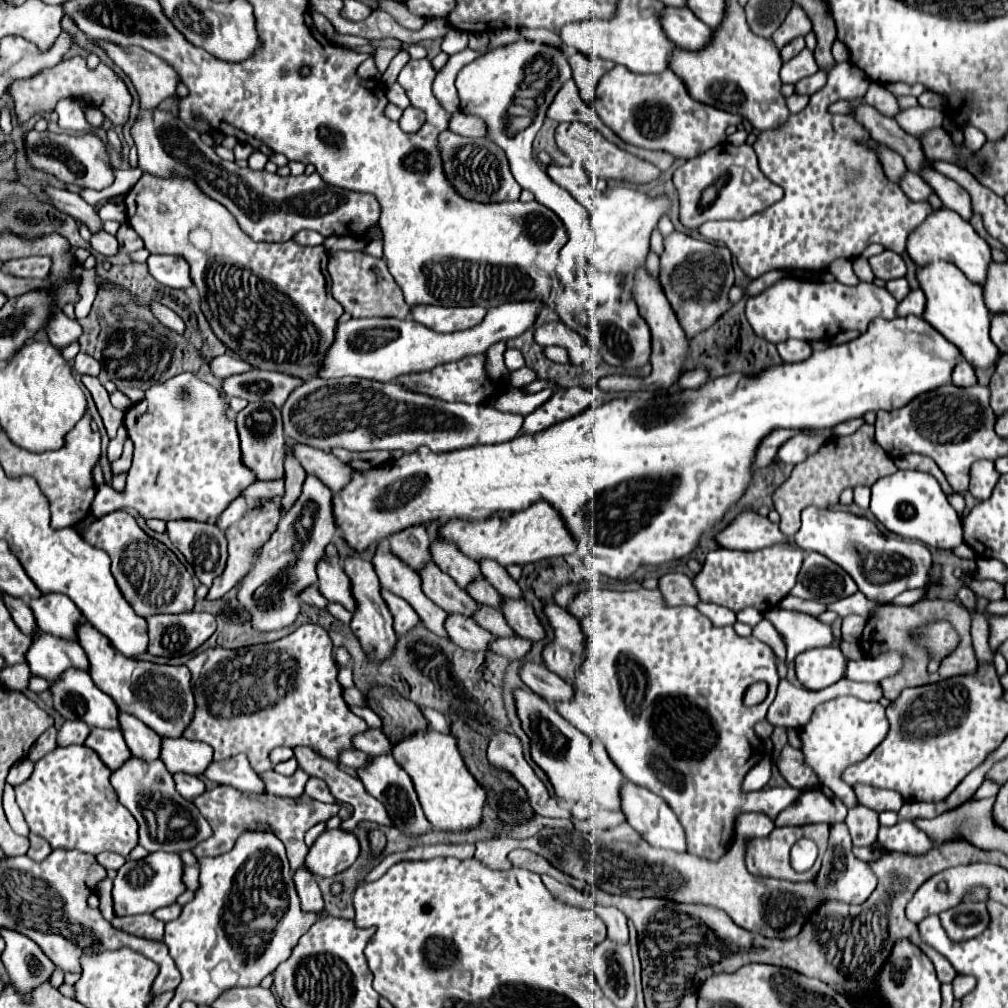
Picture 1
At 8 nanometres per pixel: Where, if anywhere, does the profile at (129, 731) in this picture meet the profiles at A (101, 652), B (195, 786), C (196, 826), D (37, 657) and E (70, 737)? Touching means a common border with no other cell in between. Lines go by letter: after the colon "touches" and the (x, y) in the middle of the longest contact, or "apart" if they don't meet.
A: touches (141, 721)
B: apart
C: touches (144, 759)
D: apart
E: apart

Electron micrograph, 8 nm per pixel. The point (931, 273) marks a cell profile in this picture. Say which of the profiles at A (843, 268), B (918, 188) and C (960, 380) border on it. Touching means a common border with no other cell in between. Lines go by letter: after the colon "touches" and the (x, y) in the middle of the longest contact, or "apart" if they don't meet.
A: apart
B: apart
C: touches (968, 362)

